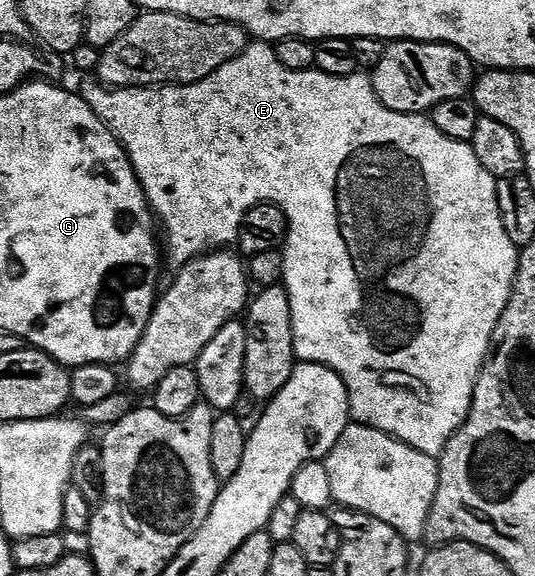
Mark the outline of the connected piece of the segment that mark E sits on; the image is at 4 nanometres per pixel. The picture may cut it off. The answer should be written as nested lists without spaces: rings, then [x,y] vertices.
[[[265,41],[250,42],[248,47],[243,49],[243,53],[239,53],[239,57],[235,57],[231,61],[227,61],[223,65],[219,65],[219,69],[215,69],[215,73],[211,73],[205,79],[200,79],[197,83],[186,83],[184,85],[158,85],[155,87],[107,87],[104,83],[93,77],[85,77],[79,88],[79,94],[84,99],[86,105],[92,109],[98,119],[105,124],[110,133],[117,138],[121,144],[122,150],[125,151],[129,158],[129,163],[133,167],[133,172],[137,175],[141,188],[145,190],[145,197],[149,202],[150,208],[155,216],[156,222],[165,230],[165,239],[163,235],[163,251],[169,259],[176,265],[184,265],[190,260],[196,259],[199,255],[204,255],[210,251],[228,248],[230,245],[236,244],[237,227],[241,224],[241,215],[244,211],[248,211],[251,207],[258,207],[261,203],[273,203],[278,209],[285,214],[285,219],[289,223],[289,232],[285,235],[283,250],[283,273],[281,278],[287,297],[289,298],[289,308],[291,309],[291,329],[293,330],[293,354],[302,363],[318,363],[324,367],[329,367],[343,381],[343,385],[349,394],[349,414],[352,422],[361,423],[365,427],[374,427],[383,433],[387,433],[391,437],[395,437],[399,441],[403,441],[407,445],[411,445],[411,449],[415,449],[419,453],[427,453],[434,457],[440,456],[445,446],[449,444],[449,439],[459,430],[465,419],[469,415],[469,410],[473,404],[473,384],[477,382],[477,374],[481,372],[481,367],[485,363],[485,357],[489,354],[489,349],[493,341],[493,334],[497,328],[499,317],[505,312],[505,306],[509,300],[509,295],[513,291],[513,279],[517,275],[517,260],[519,258],[519,248],[511,241],[511,237],[507,237],[507,233],[503,229],[503,217],[499,217],[499,203],[497,201],[497,179],[487,169],[483,169],[483,165],[479,165],[479,157],[475,157],[472,146],[464,139],[452,139],[443,133],[439,133],[439,129],[435,129],[432,118],[426,117],[424,114],[418,113],[408,115],[407,113],[399,113],[387,109],[379,101],[379,97],[373,91],[373,80],[368,74],[354,73],[352,75],[344,75],[343,77],[331,77],[327,73],[319,70],[311,71],[292,71],[283,65],[279,65],[279,61],[275,57],[272,46]]]

